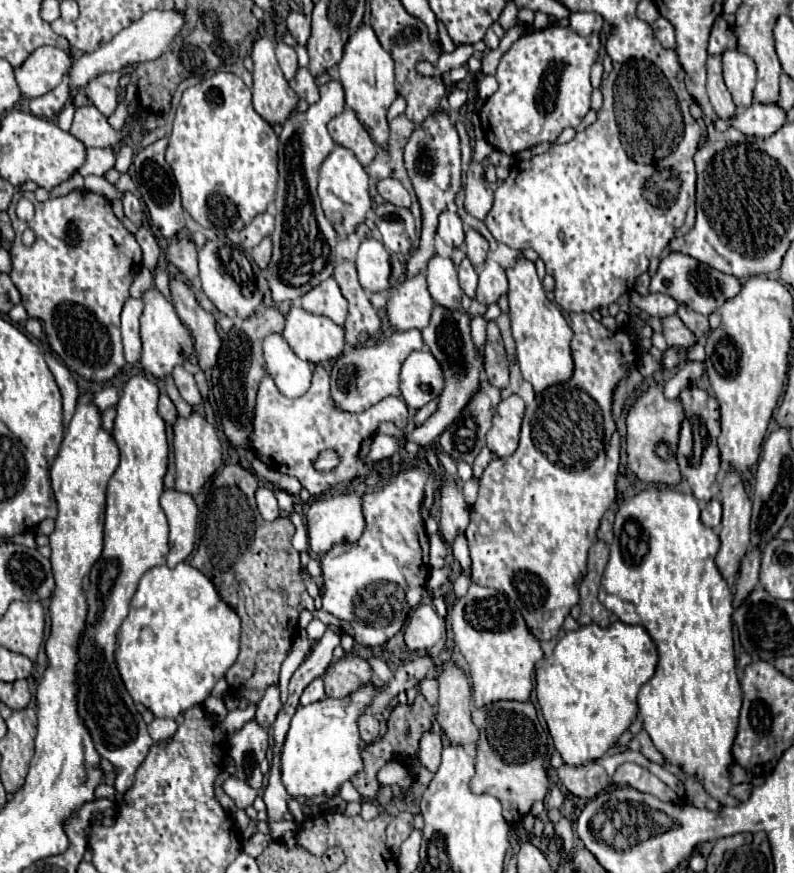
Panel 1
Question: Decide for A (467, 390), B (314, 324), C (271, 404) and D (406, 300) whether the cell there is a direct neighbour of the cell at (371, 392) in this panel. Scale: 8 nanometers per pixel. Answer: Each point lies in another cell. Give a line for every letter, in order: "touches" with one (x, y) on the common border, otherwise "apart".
A: touches (423, 339)
B: touches (339, 356)
C: touches (350, 411)
D: touches (407, 329)

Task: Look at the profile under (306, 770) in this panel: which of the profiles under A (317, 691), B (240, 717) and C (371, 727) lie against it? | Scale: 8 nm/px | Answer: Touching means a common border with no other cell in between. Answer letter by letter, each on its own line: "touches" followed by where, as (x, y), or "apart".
A: touches (313, 702)
B: apart
C: touches (358, 729)

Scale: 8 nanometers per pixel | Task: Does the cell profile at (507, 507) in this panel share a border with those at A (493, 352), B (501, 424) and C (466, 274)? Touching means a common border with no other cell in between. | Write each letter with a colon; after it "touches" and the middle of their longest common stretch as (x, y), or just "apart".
A: apart
B: touches (518, 440)
C: apart

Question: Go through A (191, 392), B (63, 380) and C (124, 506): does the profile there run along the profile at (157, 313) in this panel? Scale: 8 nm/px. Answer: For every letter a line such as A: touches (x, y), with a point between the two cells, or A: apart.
A: touches (176, 366)
B: apart
C: touches (149, 376)

